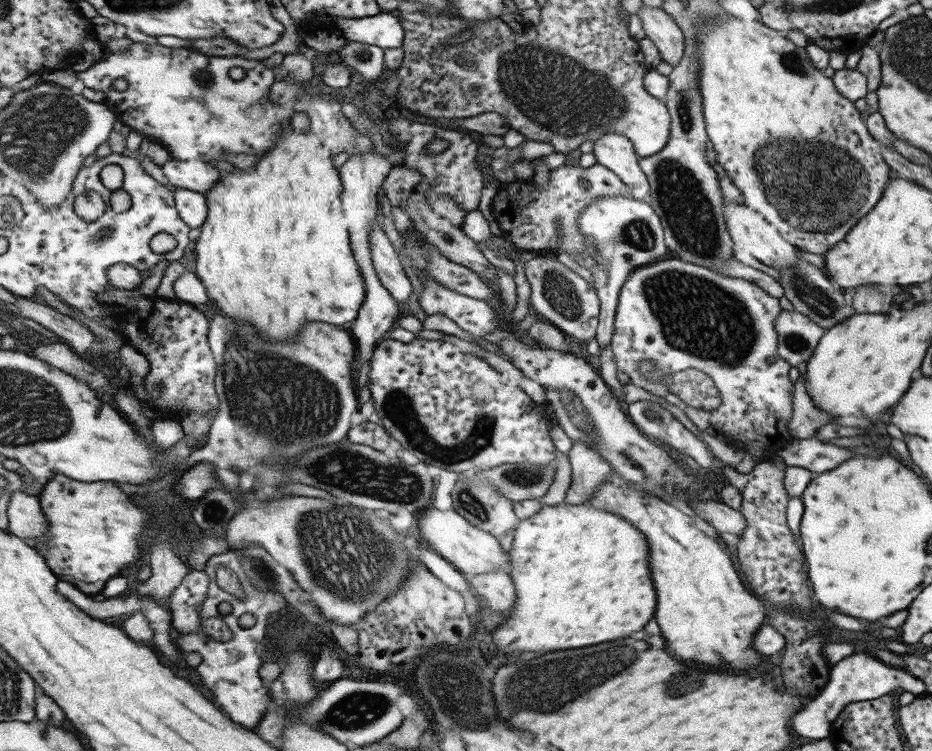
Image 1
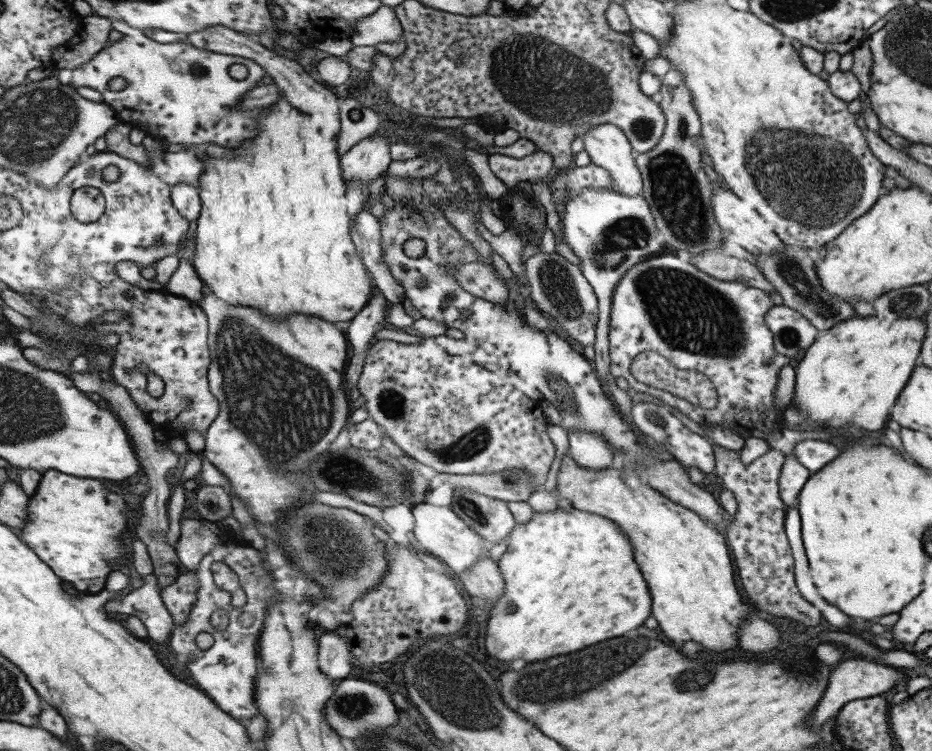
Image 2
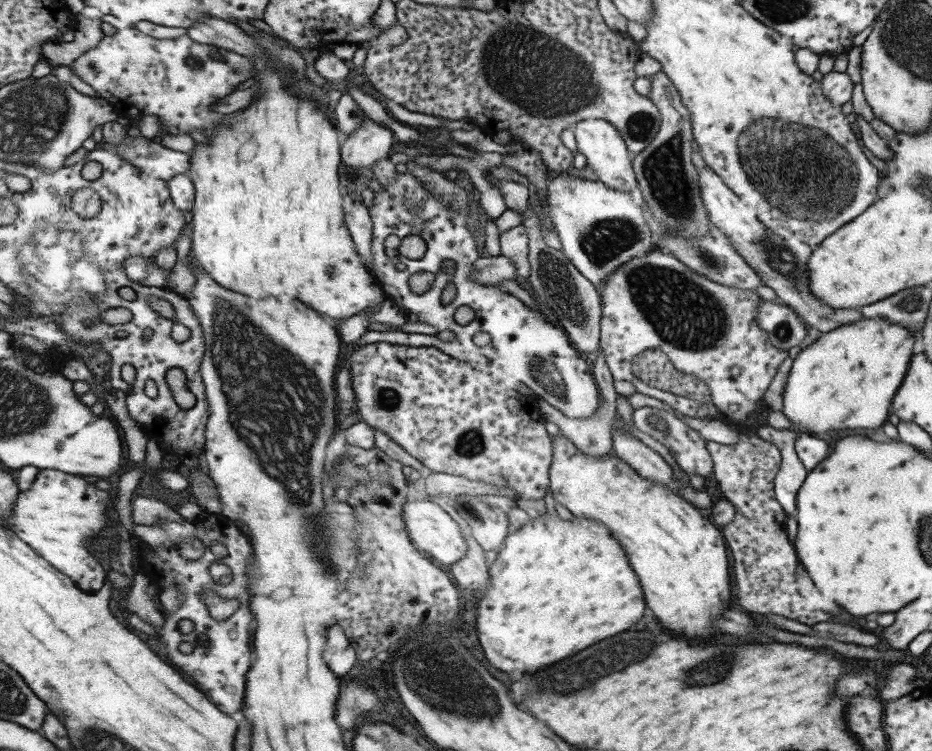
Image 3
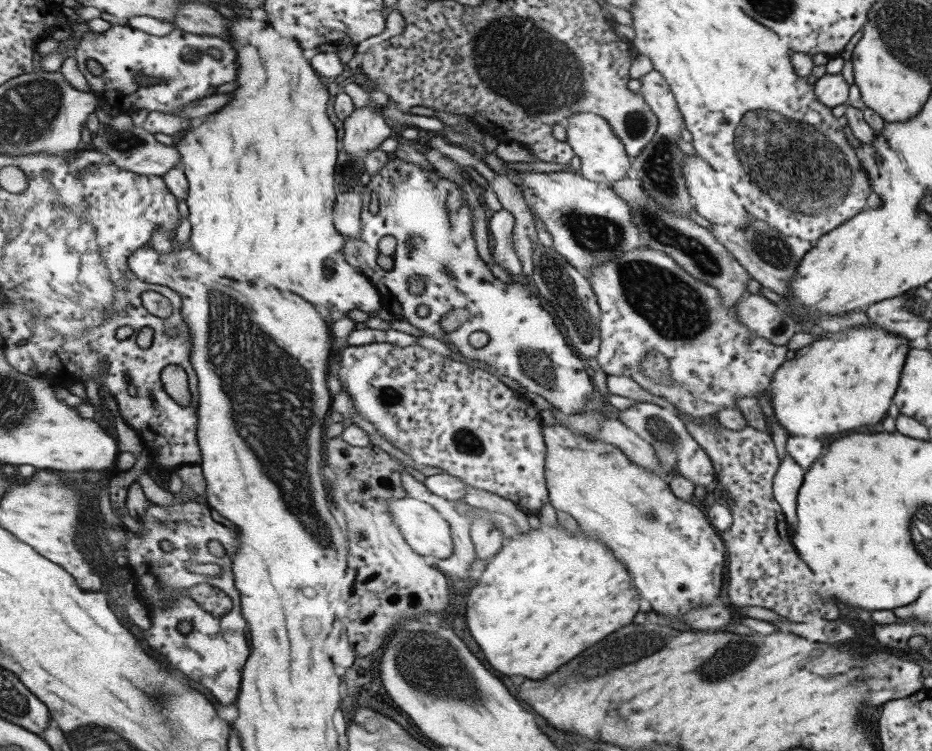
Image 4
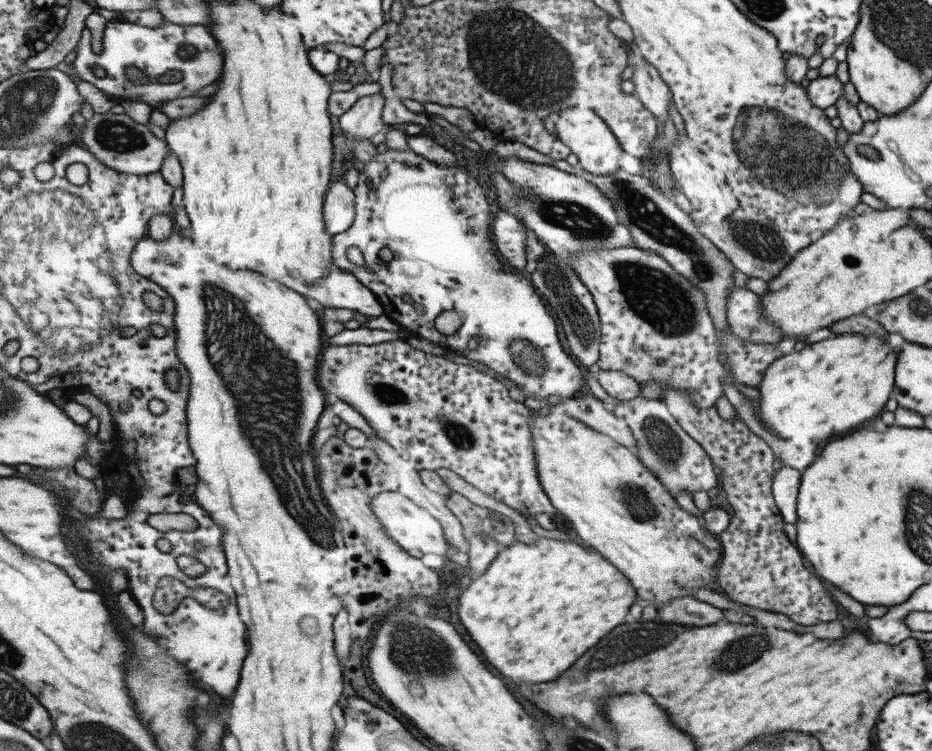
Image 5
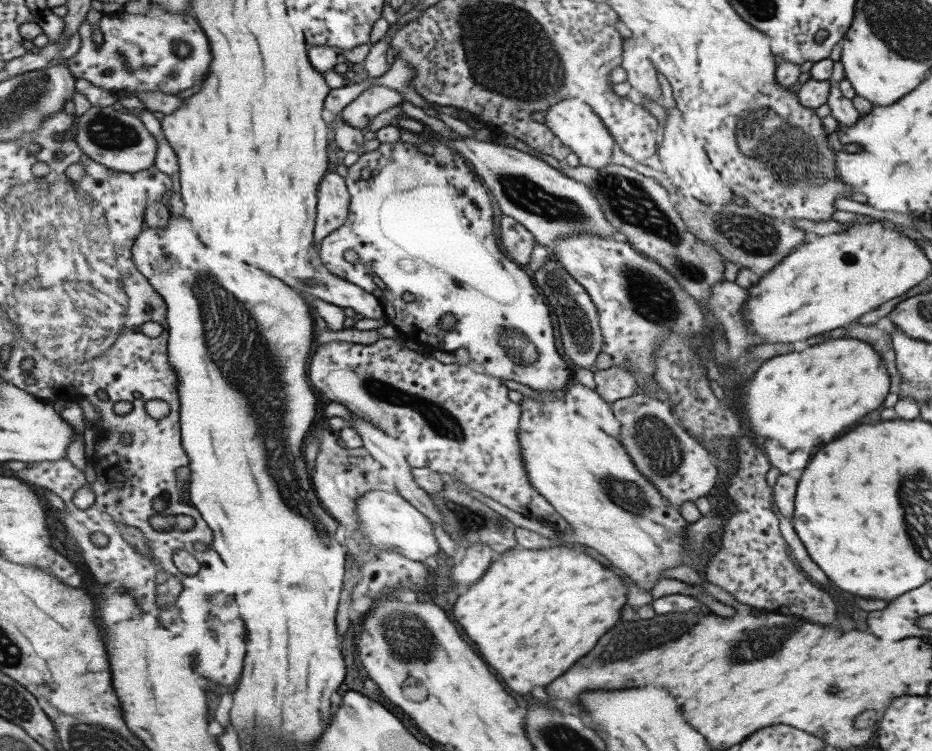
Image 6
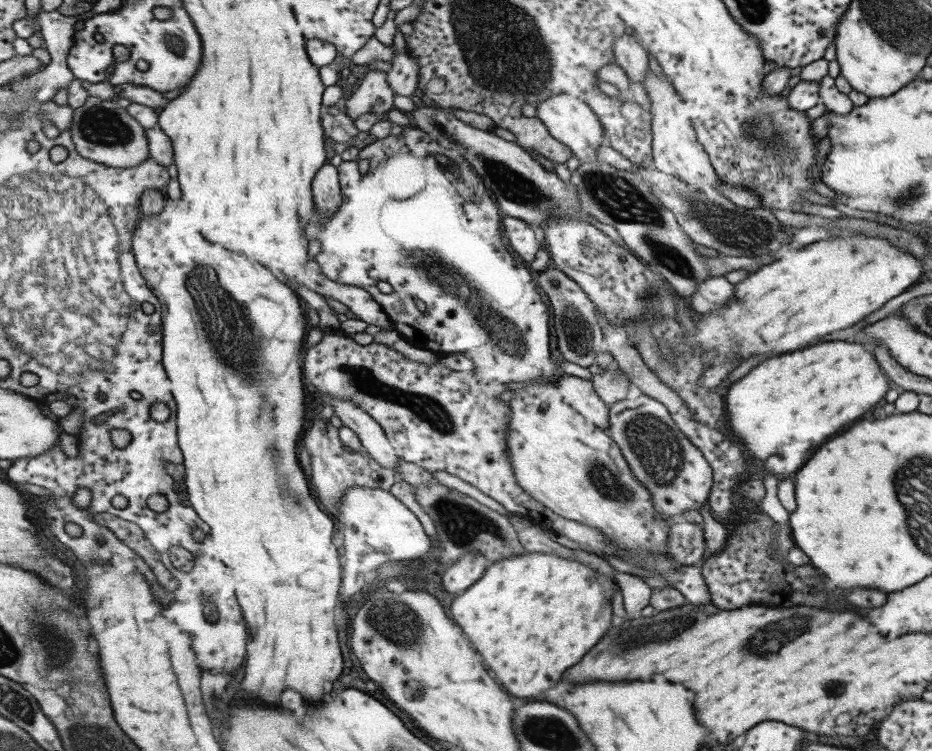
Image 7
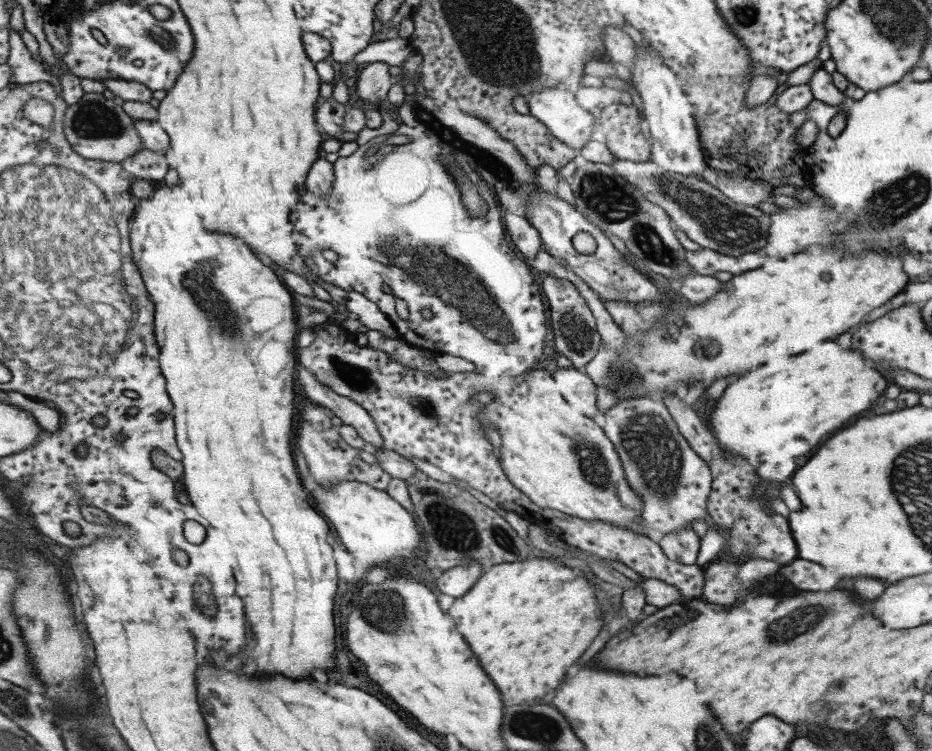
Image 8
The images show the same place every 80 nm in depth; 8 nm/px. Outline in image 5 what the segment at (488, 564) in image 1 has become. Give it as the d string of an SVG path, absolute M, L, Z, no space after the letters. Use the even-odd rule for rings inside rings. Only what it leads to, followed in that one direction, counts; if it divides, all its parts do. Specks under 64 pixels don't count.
M399 491L382 492L372 500L371 508L379 517L386 533L411 556L419 559L427 555L438 555L441 558L446 556L448 539L440 520L437 520L431 512L421 508L421 505L413 502L408 496Z

